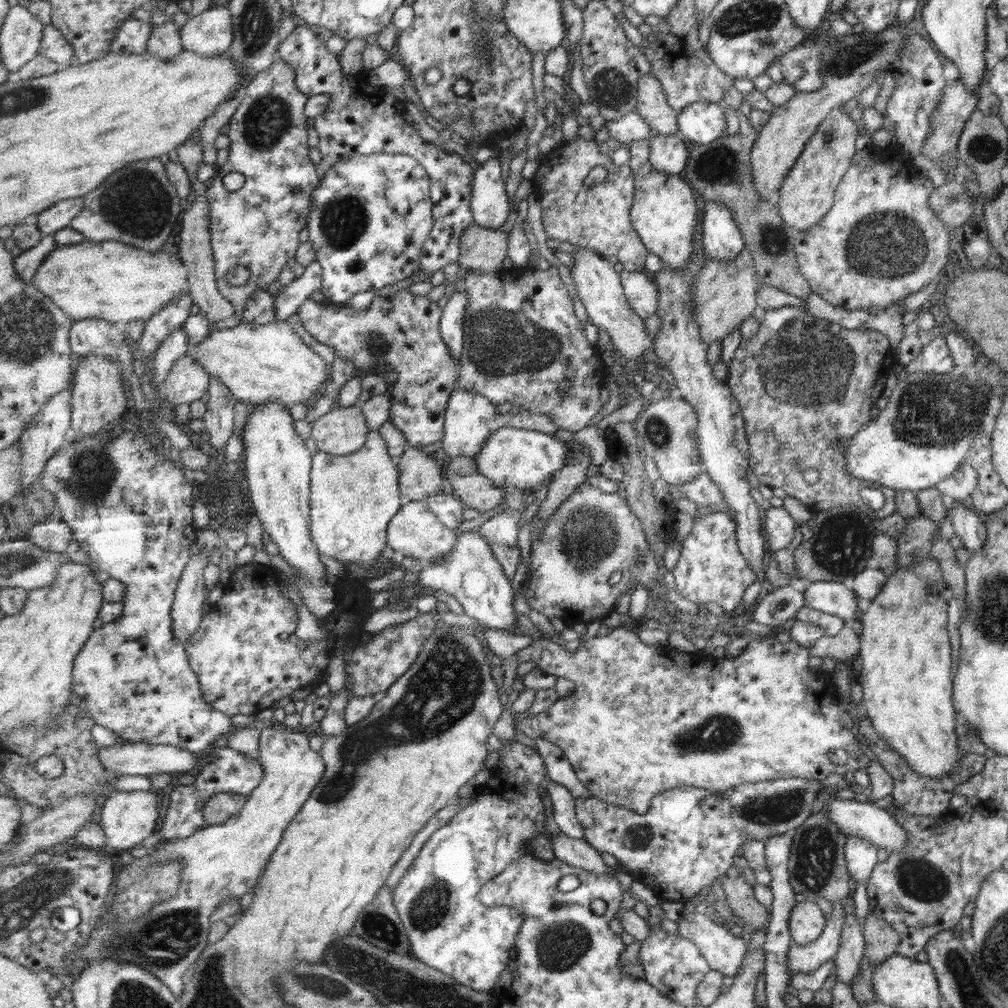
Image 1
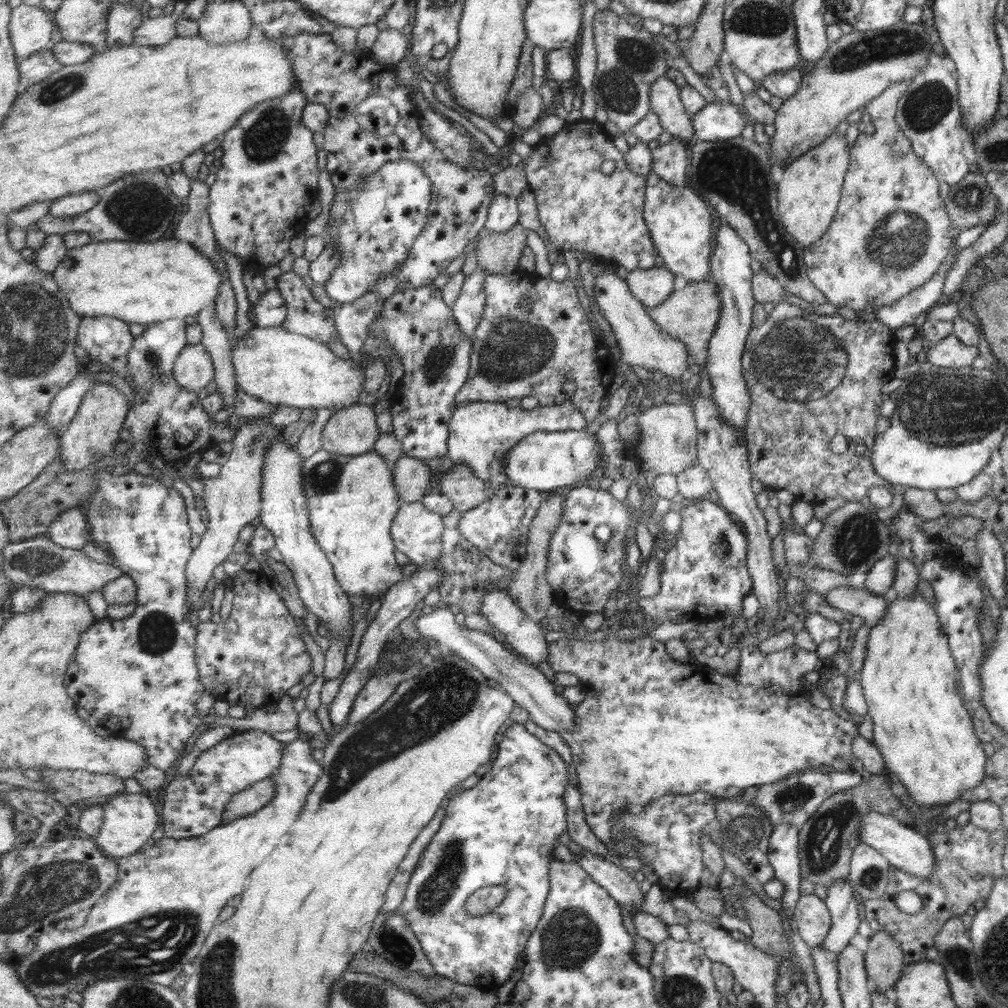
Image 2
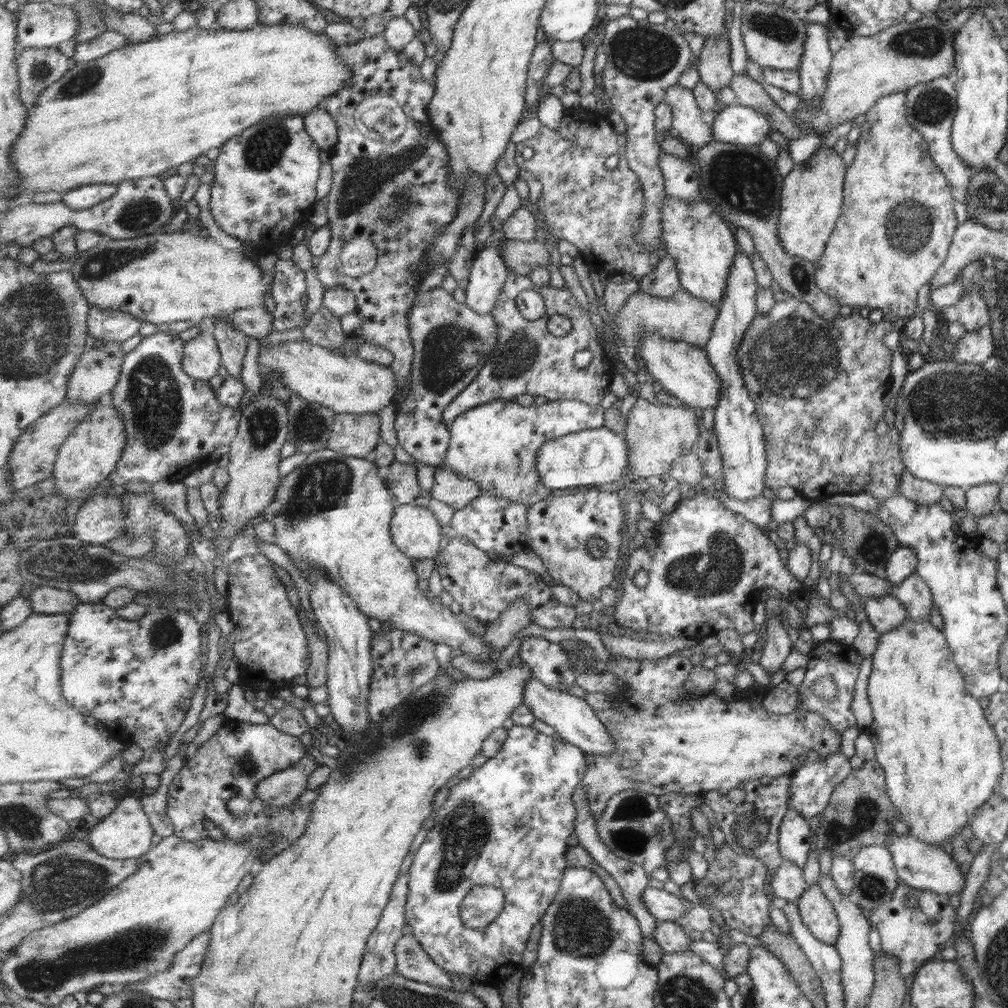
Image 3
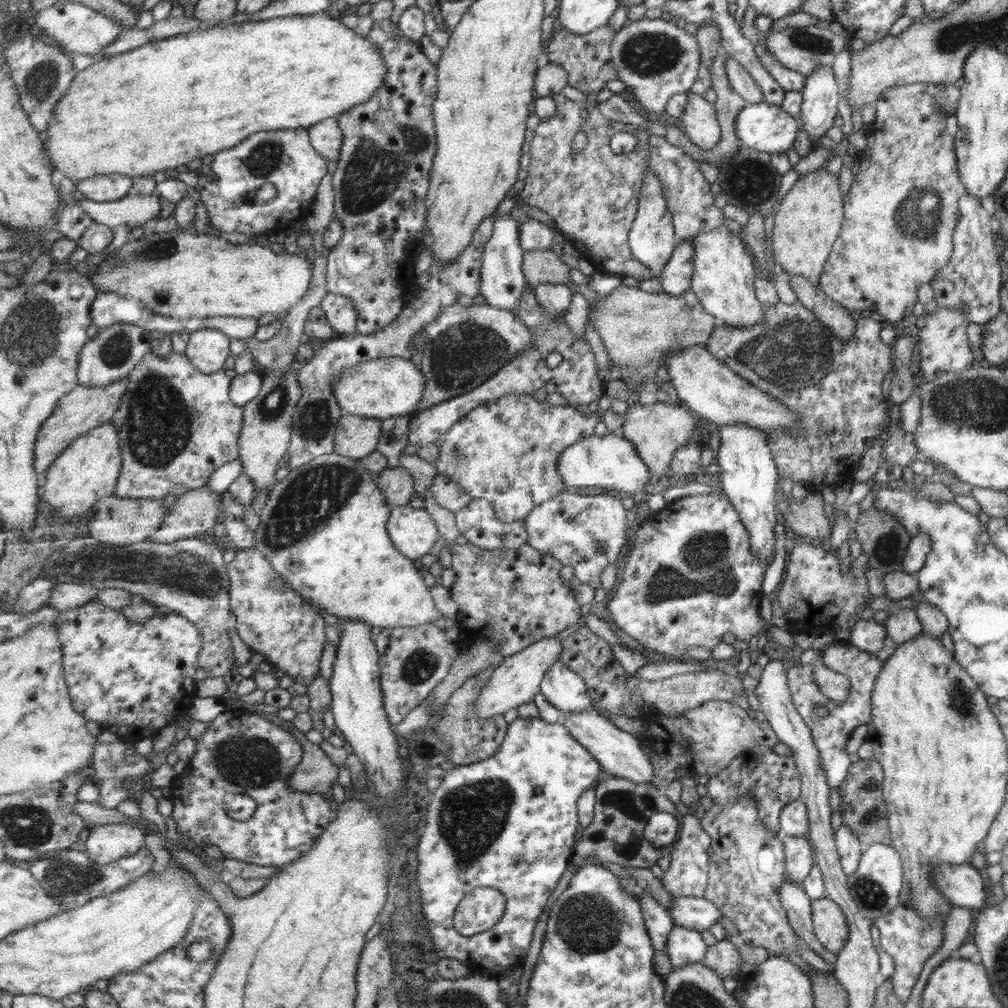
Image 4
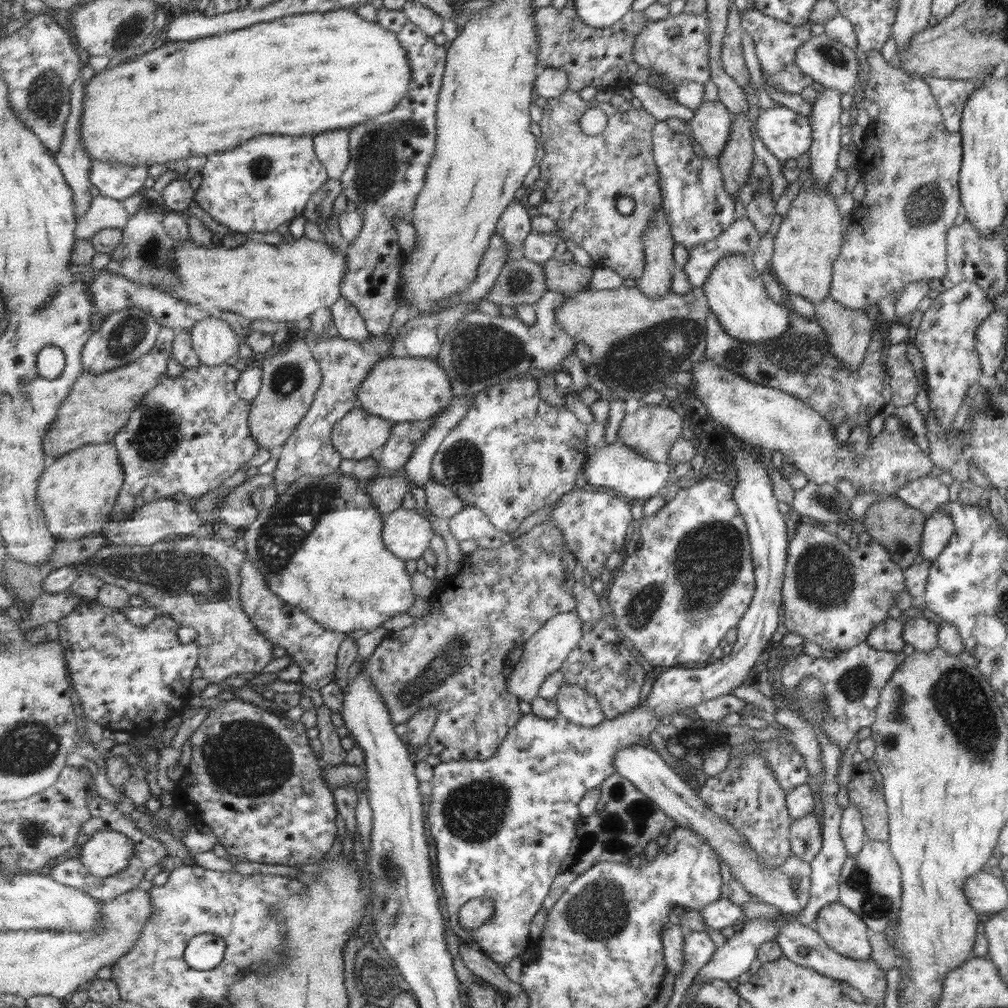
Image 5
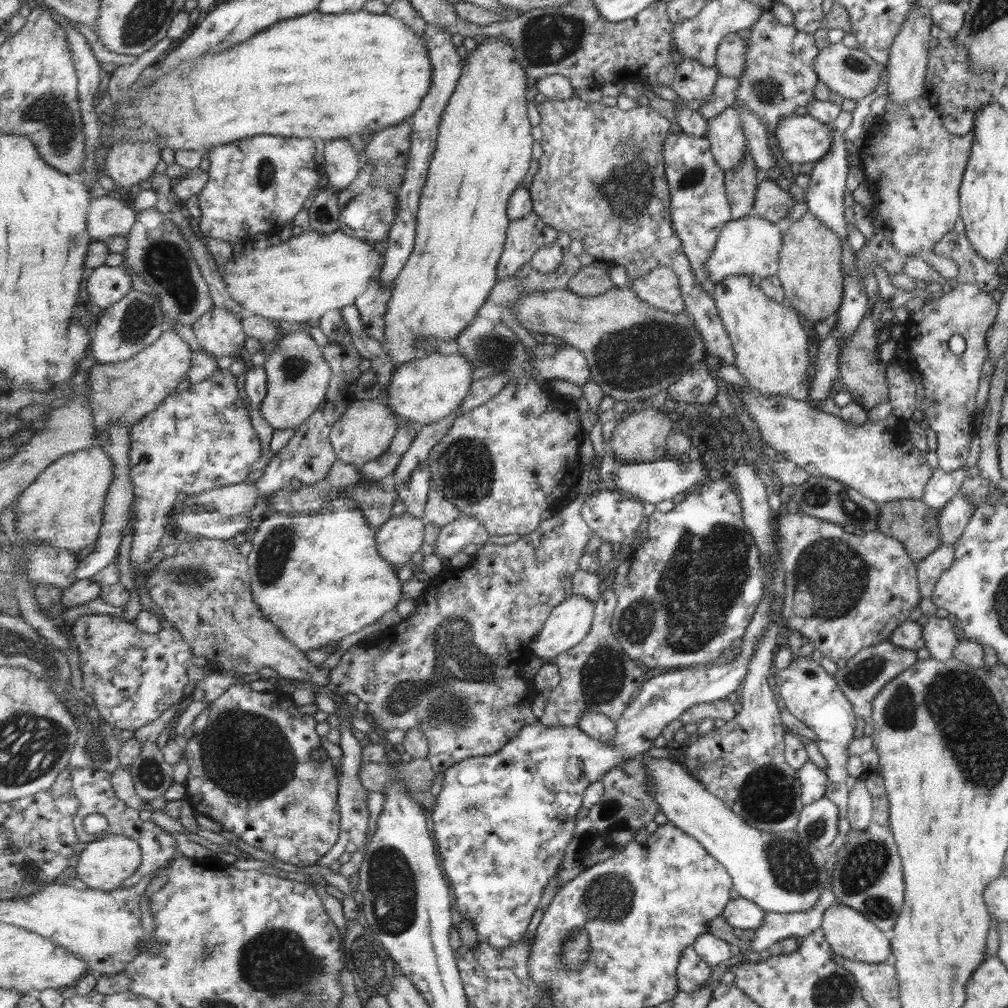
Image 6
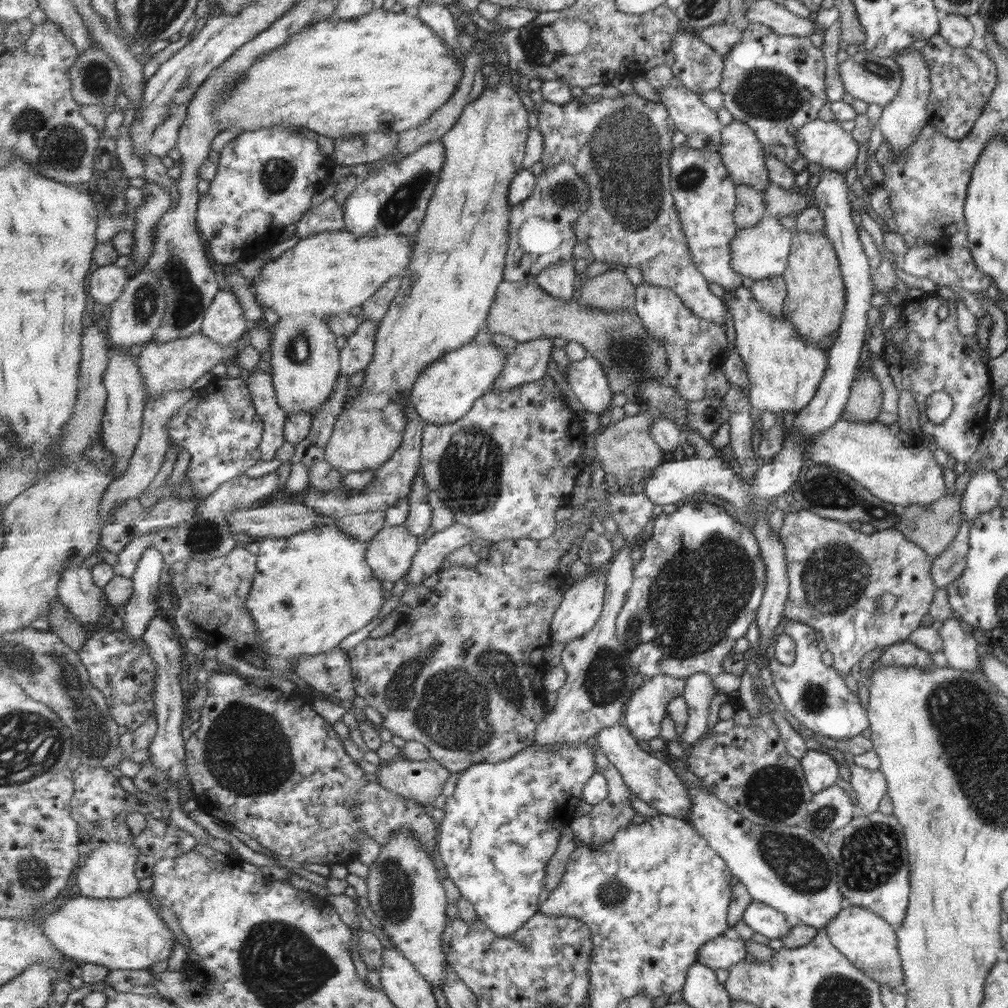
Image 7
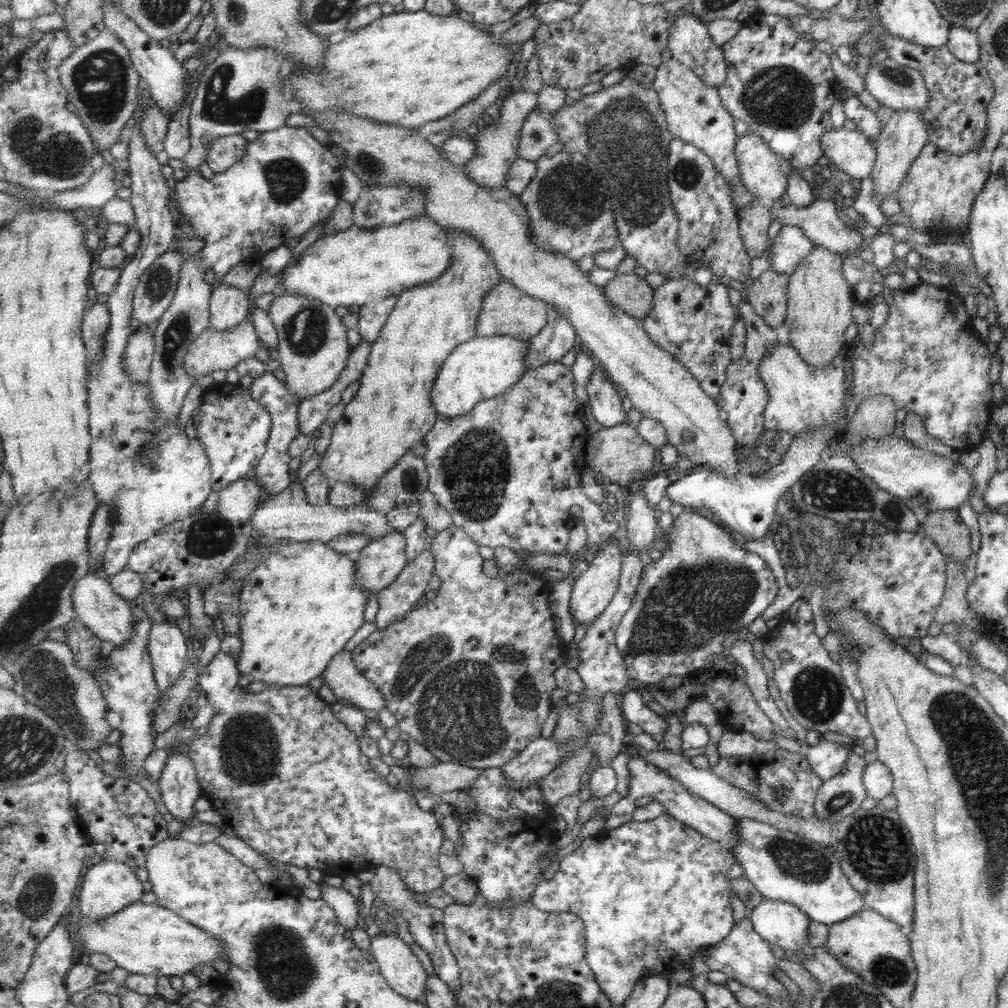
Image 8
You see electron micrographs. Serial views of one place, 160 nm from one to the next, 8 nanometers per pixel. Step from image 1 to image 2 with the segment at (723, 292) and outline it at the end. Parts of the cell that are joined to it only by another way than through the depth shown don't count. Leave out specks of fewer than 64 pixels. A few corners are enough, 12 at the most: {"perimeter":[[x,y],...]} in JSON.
{"perimeter":[[714,277],[685,282],[647,308],[663,331],[707,364],[722,309]]}

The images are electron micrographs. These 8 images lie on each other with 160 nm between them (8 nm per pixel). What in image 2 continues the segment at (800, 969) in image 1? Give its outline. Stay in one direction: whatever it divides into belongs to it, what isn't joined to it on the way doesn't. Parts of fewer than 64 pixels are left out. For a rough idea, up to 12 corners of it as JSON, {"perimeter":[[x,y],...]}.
{"perimeter":[[834,880],[824,904],[831,924],[819,945],[838,954],[856,933],[861,905],[850,882]]}

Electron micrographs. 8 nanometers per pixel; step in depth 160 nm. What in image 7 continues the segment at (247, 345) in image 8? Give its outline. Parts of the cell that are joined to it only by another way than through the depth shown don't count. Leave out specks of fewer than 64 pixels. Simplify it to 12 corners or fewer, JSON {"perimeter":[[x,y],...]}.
{"perimeter":[[202,333],[145,344],[146,400],[192,388],[245,342],[221,346]]}

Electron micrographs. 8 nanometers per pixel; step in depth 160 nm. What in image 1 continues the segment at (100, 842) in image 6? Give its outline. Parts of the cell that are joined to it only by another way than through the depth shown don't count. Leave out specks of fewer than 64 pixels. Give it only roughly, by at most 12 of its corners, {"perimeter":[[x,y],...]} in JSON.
{"perimeter":[[110,794],[100,803],[107,846],[118,854],[155,832],[157,794]]}

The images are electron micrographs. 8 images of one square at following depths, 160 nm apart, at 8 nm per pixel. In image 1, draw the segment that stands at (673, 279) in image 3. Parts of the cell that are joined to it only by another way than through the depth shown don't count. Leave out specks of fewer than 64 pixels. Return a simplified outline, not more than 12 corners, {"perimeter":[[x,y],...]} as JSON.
{"perimeter":[[622,270],[633,311],[643,319],[659,310],[661,291],[654,275]]}

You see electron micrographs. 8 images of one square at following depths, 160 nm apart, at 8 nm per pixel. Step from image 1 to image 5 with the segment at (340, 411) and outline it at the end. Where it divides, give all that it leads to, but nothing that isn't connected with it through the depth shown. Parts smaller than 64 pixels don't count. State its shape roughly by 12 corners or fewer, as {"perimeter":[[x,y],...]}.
{"perimeter":[[365,409],[334,427],[332,442],[347,459],[376,456],[394,422]]}

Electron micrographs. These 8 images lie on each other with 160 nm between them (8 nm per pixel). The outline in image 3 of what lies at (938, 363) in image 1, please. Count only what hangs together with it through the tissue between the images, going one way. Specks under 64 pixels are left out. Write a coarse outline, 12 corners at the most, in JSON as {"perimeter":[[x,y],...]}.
{"perimeter":[[985,325],[951,346],[953,363],[982,365],[993,352]]}

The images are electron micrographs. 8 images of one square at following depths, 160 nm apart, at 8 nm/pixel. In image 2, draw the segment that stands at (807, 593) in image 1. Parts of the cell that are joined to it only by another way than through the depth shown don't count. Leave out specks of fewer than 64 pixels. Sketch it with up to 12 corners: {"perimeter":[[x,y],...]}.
{"perimeter":[[837,587],[825,602],[872,627],[887,603],[865,588]]}

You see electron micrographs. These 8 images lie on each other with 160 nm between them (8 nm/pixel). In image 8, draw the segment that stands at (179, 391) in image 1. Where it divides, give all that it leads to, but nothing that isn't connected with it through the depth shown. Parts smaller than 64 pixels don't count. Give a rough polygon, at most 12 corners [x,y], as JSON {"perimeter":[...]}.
{"perimeter":[[221,283],[211,295],[211,328],[237,329],[249,318],[248,290]]}

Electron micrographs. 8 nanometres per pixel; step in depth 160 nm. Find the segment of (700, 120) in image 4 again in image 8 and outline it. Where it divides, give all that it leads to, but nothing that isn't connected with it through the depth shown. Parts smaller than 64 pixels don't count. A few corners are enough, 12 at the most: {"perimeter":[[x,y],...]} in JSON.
{"perimeter":[[759,136],[734,144],[745,190],[767,204],[783,196],[793,168]]}

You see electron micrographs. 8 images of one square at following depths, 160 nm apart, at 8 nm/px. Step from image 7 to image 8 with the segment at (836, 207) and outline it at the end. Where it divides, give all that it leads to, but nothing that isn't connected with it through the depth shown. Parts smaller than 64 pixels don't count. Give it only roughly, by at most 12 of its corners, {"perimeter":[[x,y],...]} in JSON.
{"perimeter":[[829,428],[795,436],[780,463],[728,479],[694,465],[667,487],[746,540],[770,531],[777,500],[820,461]]}

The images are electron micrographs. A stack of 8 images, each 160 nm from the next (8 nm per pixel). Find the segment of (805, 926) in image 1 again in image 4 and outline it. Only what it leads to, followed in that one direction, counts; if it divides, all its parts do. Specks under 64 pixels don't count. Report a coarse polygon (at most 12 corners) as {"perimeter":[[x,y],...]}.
{"perimeter":[[827,897],[810,904],[813,934],[836,955],[848,935]]}

